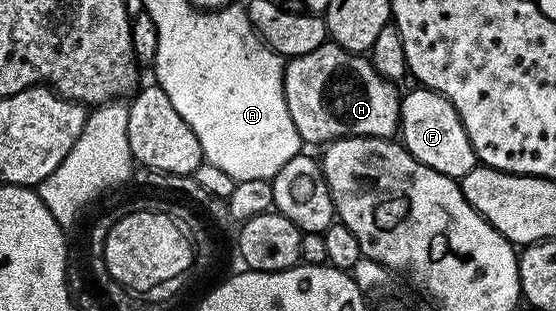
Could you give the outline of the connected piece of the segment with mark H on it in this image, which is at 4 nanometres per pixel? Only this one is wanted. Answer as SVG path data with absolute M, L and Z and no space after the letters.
M327 43L316 47L316 51L308 51L308 55L291 57L284 65L284 99L288 103L288 115L292 115L292 123L296 123L296 131L301 135L303 142L310 141L317 147L325 146L327 143L340 139L341 137L385 137L393 138L399 132L398 120L400 119L400 93L397 93L395 82L385 81L378 72L372 67L369 56L360 53L350 53L344 47L333 43Z

